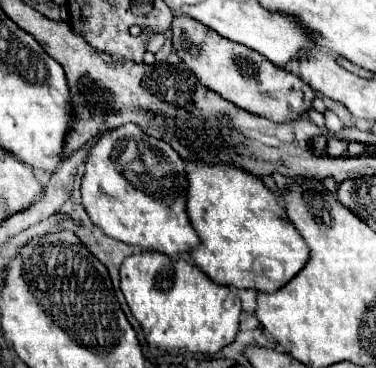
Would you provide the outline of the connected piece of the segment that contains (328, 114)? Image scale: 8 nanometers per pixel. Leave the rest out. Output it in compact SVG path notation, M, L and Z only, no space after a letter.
M326 110L326 112L324 112L324 122L326 122L326 124L324 124L326 130L332 132L332 134L336 134L336 130L342 130L342 128L344 128L342 122L338 120L338 116L336 116L332 110Z

